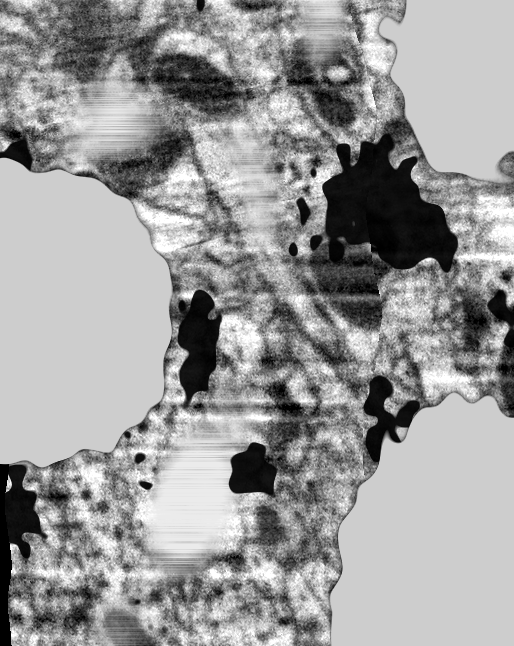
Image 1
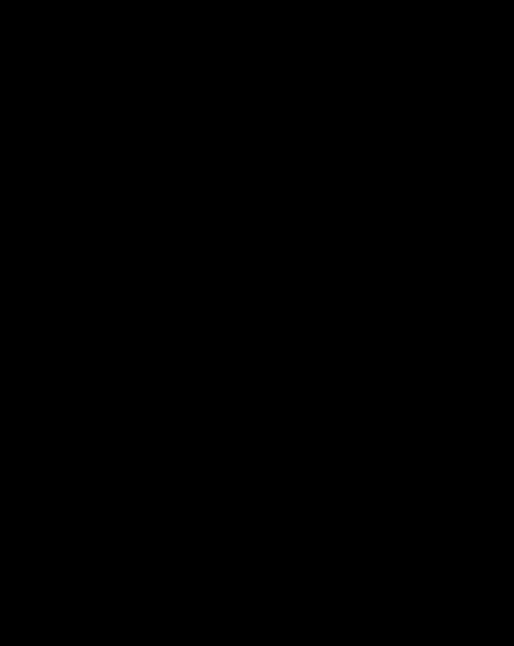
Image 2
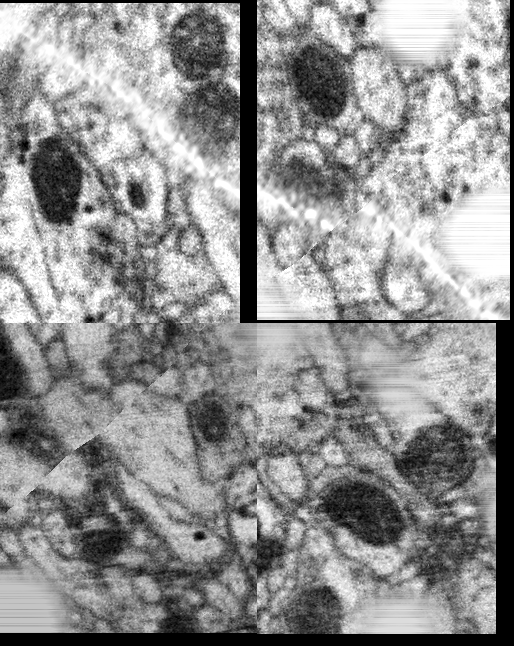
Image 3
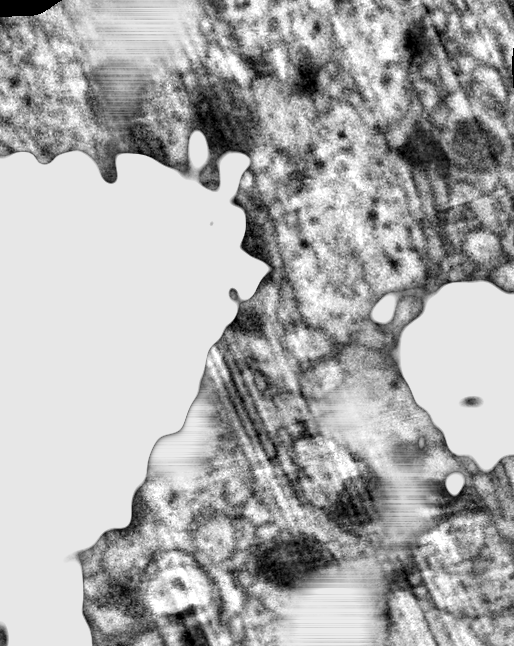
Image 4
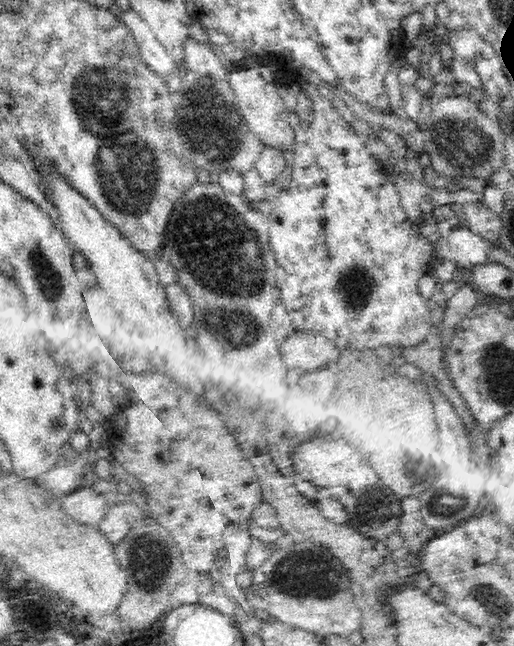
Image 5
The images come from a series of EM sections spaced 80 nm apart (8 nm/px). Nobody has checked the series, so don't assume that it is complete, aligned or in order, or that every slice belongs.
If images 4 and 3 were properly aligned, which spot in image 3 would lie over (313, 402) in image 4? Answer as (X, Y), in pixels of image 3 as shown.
(397, 346)

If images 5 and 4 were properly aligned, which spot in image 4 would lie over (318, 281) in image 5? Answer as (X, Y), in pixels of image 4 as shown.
(327, 277)

